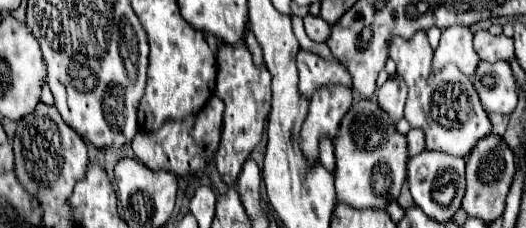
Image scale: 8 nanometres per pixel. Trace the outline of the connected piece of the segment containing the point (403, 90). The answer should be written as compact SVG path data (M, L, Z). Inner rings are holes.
M391 75L387 83L377 89L379 107L389 115L389 119L393 119L393 123L399 123L403 119L405 99L407 99L407 87L399 75Z

